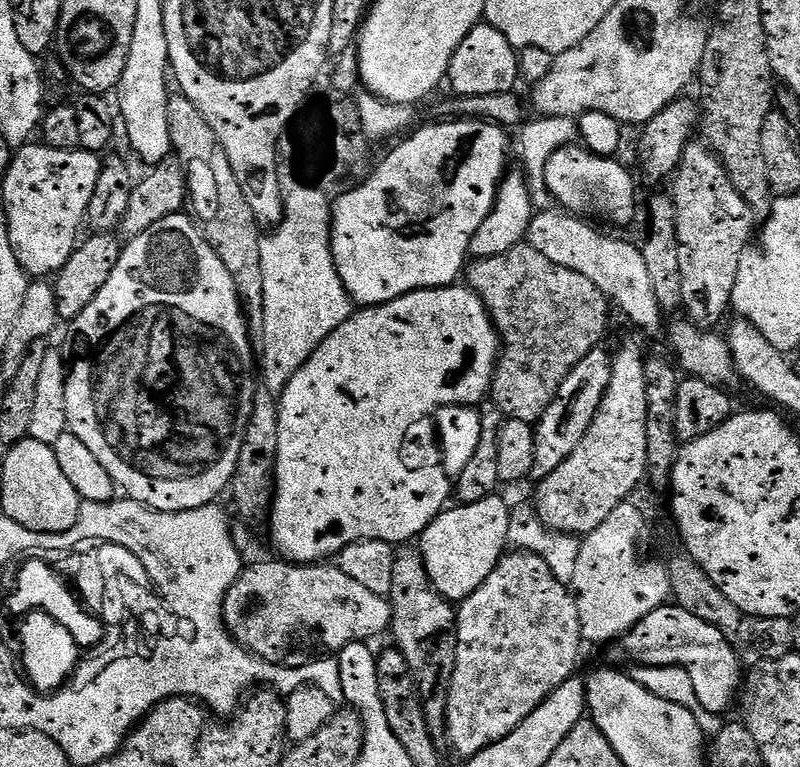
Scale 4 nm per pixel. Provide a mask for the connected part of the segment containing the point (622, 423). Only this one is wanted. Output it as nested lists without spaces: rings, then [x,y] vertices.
[[[628,340],[620,349],[615,349],[606,398],[602,398],[590,430],[586,430],[582,442],[578,442],[578,450],[574,450],[554,474],[539,481],[534,507],[546,527],[584,538],[602,526],[618,506],[625,504],[640,483],[645,483],[648,475],[647,393],[646,355],[634,341]]]

